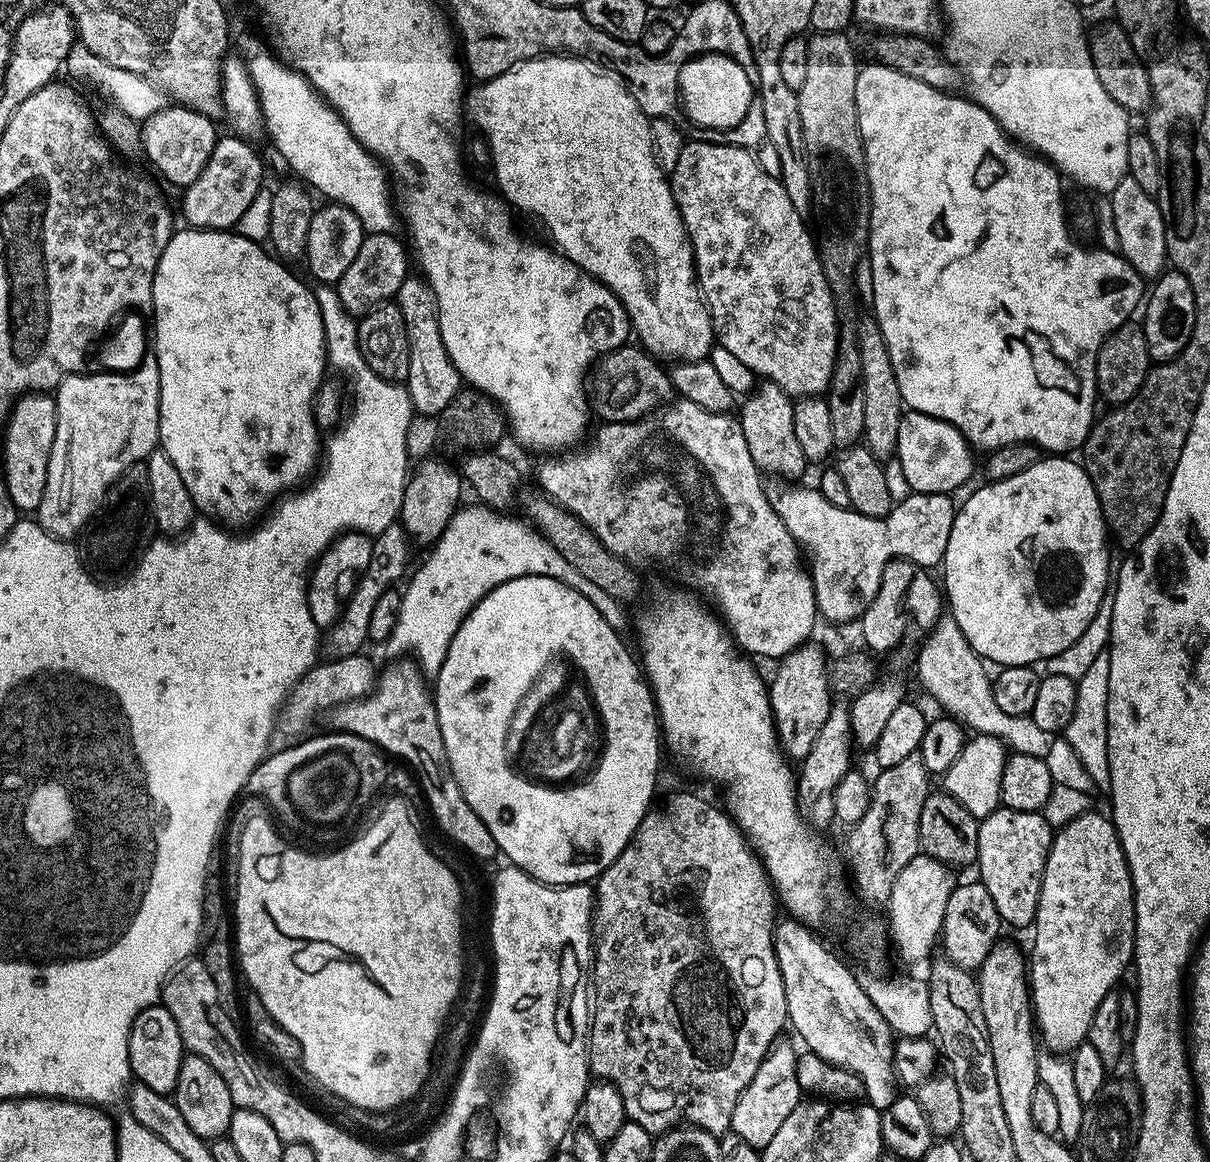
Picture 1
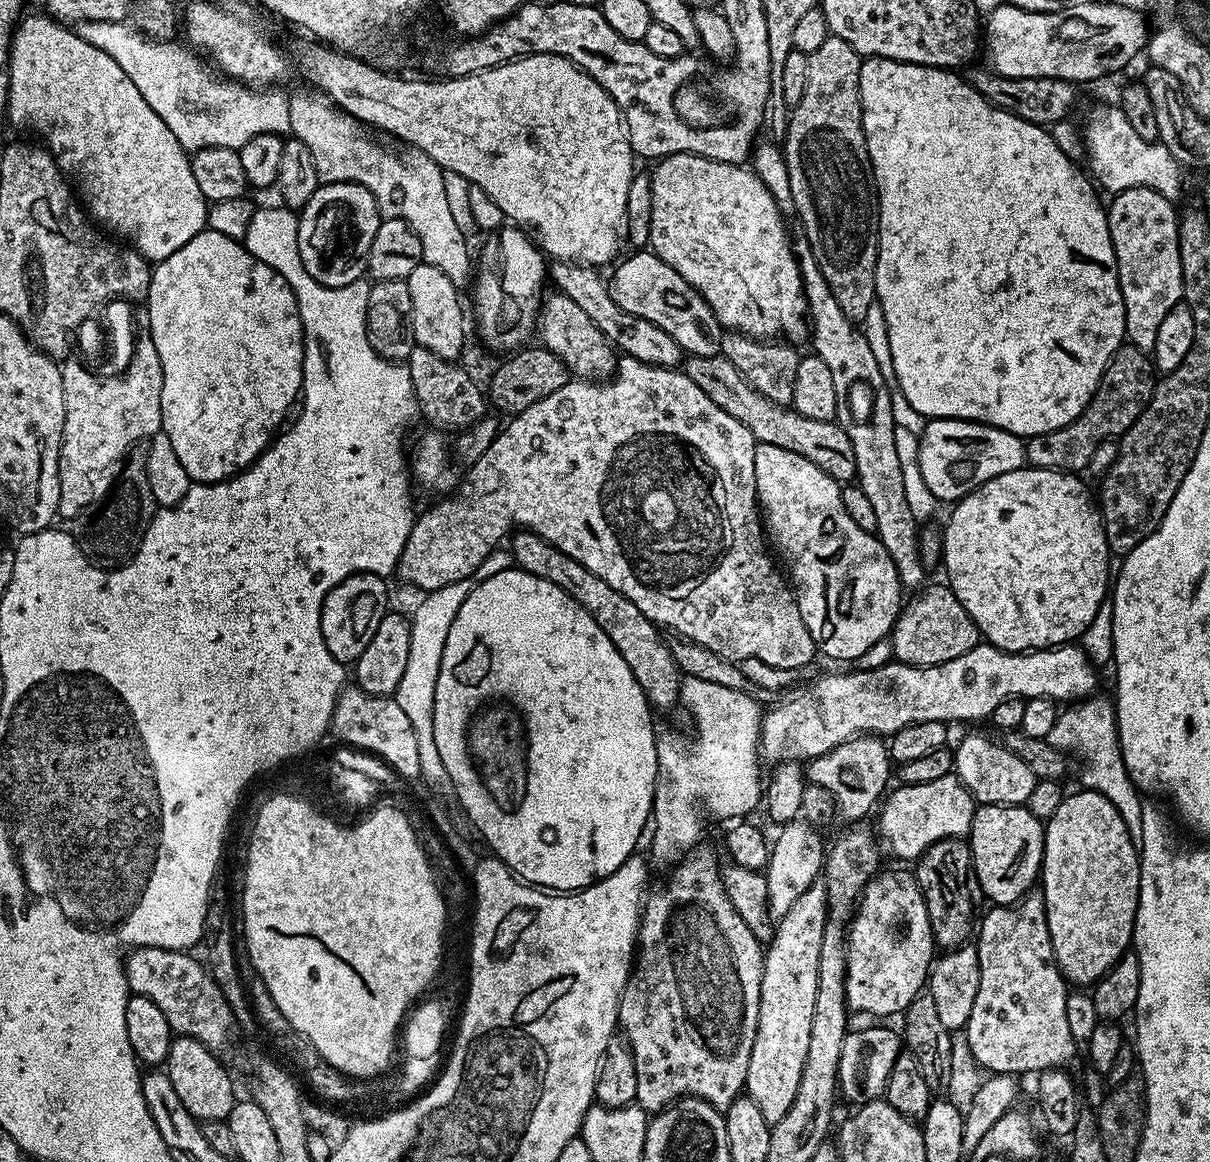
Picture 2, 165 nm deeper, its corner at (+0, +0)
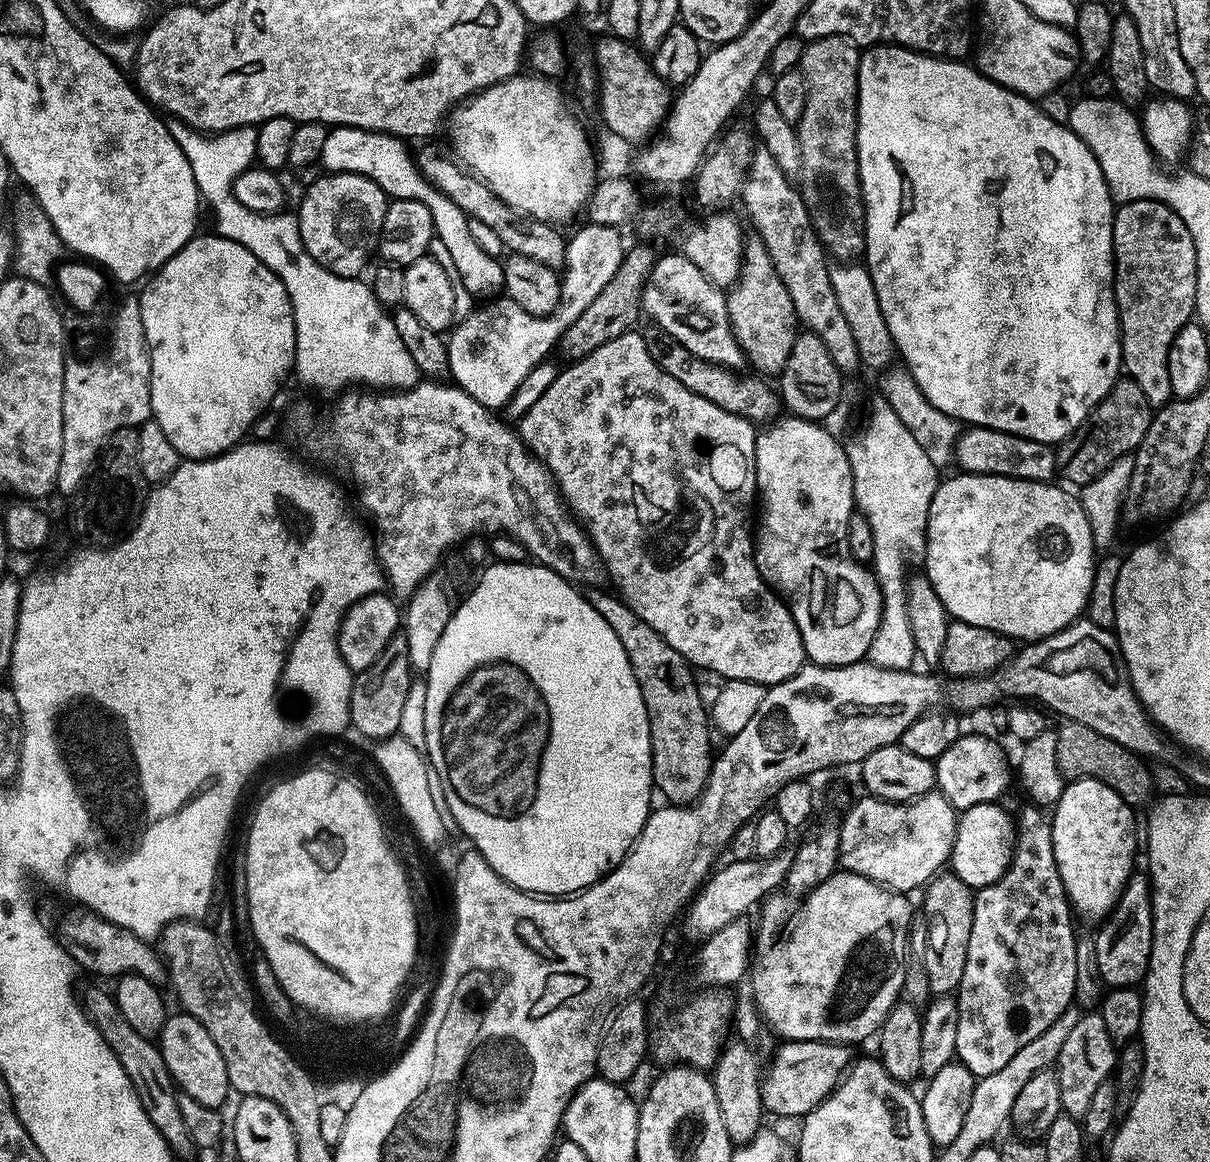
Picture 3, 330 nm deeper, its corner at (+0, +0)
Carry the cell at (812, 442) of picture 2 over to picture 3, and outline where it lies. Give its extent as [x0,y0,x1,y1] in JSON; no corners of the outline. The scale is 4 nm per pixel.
[642,326,782,426]

